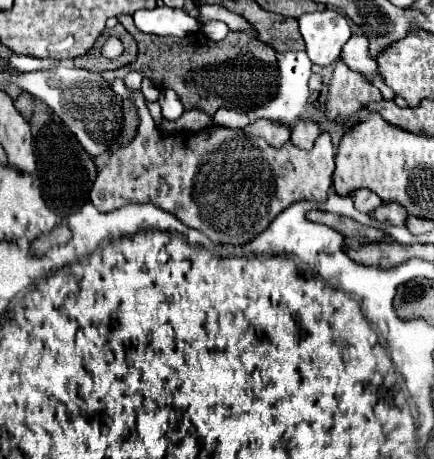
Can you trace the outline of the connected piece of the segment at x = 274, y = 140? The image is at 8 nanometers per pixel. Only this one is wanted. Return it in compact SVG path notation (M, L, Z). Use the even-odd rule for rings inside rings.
M260 119L250 125L250 135L266 139L272 147L282 147L290 139L290 127L278 121Z

